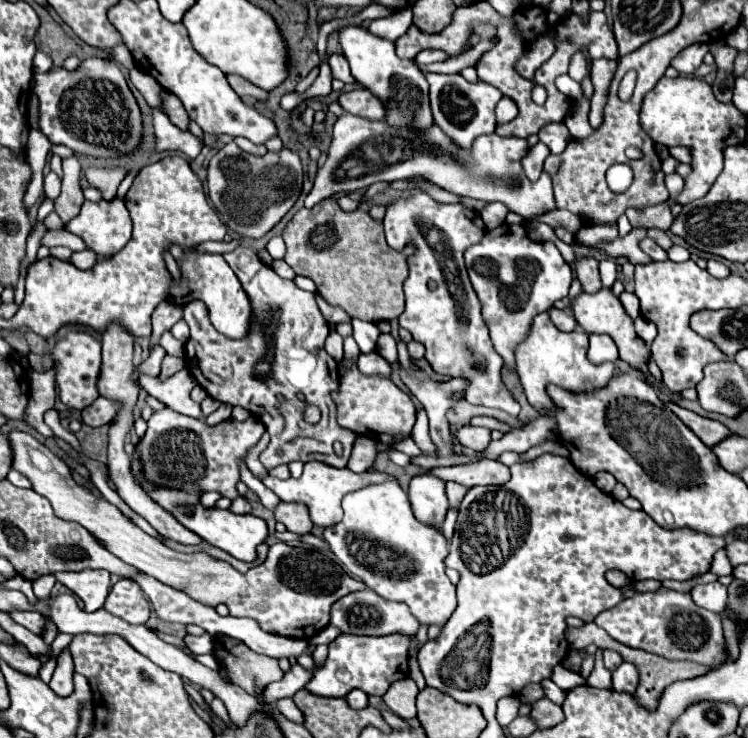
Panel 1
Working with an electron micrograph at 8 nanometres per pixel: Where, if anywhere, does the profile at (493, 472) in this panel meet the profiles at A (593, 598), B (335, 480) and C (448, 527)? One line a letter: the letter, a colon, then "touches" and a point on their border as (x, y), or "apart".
A: touches (493, 485)
B: apart
C: apart

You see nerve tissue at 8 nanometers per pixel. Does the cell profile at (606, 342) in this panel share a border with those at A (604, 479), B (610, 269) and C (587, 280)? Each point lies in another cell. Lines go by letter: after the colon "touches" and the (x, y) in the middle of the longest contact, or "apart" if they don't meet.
A: apart
B: apart
C: apart

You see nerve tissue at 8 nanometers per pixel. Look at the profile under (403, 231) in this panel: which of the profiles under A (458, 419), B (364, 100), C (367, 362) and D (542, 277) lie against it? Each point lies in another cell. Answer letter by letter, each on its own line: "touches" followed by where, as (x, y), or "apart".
A: touches (472, 404)
B: apart
C: apart
D: touches (486, 323)

